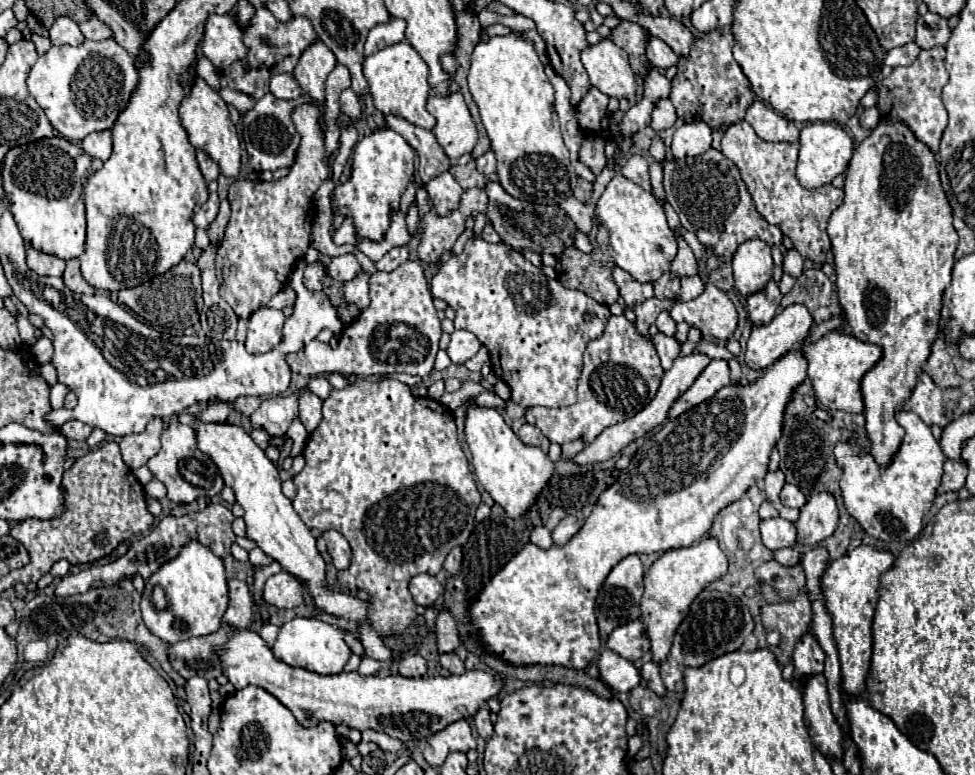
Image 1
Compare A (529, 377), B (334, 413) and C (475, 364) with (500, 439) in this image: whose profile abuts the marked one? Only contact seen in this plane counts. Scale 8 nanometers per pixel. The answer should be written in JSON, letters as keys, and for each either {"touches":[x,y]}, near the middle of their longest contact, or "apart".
{"A":"apart","B":{"touches":[474,477]},"C":"apart"}

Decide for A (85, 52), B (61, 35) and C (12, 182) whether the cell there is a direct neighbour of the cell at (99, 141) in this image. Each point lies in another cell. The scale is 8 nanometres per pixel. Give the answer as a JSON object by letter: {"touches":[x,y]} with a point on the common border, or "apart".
{"A":{"touches":[94,131]},"B":"apart","C":{"touches":[85,151]}}

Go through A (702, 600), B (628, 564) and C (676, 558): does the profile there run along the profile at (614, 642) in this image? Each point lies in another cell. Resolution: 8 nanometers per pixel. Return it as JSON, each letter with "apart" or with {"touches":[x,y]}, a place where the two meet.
{"A":"apart","B":{"touches":[621,625]},"C":{"touches":[645,634]}}

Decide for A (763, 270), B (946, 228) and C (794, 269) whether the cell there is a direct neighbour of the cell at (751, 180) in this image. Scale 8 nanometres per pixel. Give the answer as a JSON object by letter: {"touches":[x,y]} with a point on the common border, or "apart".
{"A":"apart","B":{"touches":[827,224]},"C":{"touches":[799,253]}}

